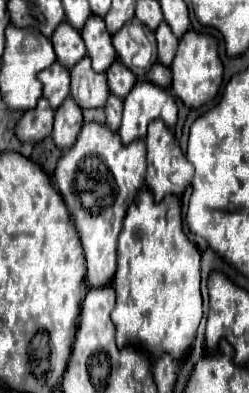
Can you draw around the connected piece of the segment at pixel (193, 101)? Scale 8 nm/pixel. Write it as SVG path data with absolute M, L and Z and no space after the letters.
M194 30L186 32L180 40L180 46L174 56L174 62L170 64L170 70L172 70L172 90L186 106L198 108L214 100L222 84L222 62L218 58L216 40L208 34L198 34Z

